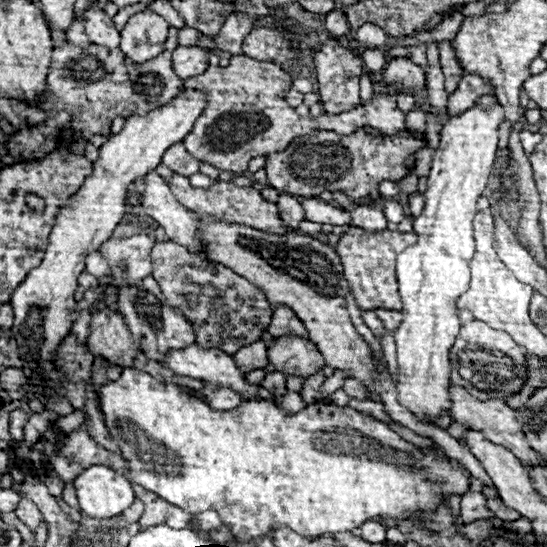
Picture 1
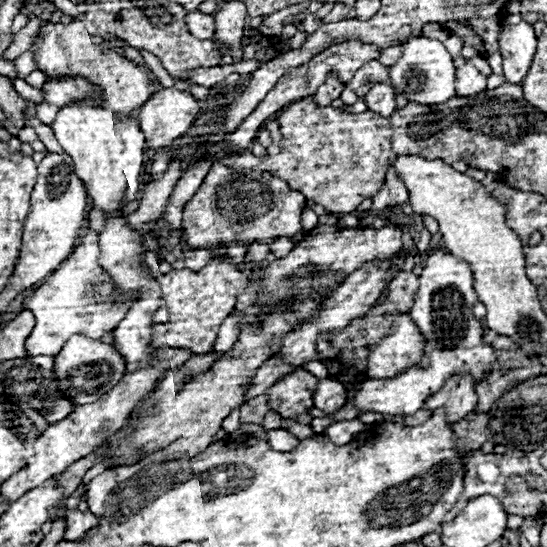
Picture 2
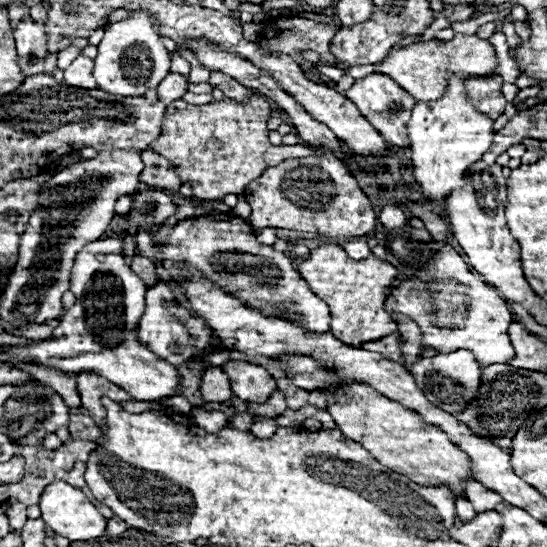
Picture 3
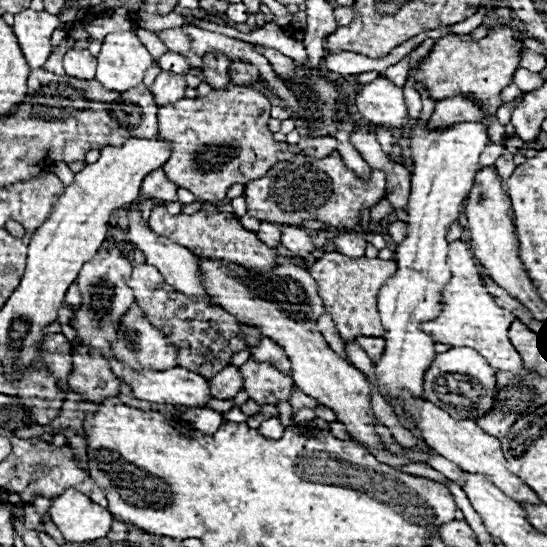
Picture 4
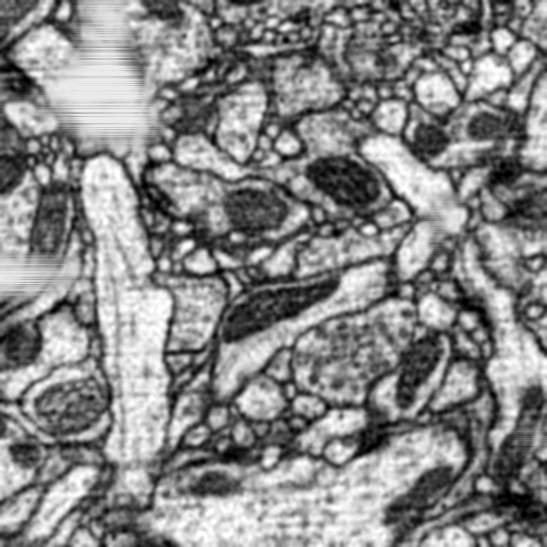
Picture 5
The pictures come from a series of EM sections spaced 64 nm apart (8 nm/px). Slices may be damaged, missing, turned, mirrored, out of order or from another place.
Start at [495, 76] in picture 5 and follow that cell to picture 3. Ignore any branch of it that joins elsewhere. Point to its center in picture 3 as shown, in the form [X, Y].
[79, 75]

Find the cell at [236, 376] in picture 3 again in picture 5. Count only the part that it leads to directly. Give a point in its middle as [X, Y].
[264, 399]

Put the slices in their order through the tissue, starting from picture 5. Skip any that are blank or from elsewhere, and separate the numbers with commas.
5, 1, 4, 2, 3

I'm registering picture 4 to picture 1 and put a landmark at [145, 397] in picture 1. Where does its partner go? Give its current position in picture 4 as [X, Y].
[124, 425]

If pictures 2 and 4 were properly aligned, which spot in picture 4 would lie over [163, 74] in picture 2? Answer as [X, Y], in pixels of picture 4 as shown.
[387, 62]

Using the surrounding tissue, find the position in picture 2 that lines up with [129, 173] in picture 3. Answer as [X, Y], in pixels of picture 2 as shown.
[421, 185]

